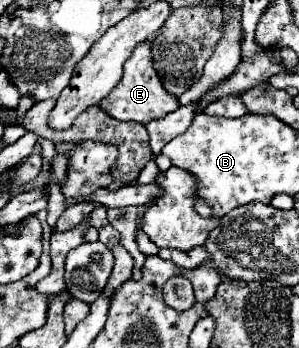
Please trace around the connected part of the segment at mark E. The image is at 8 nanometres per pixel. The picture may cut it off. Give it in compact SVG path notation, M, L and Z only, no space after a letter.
M143 41L135 47L133 55L125 61L125 73L123 79L117 83L117 87L99 103L99 107L111 115L113 119L119 121L137 121L137 123L147 123L149 119L155 117L163 117L169 111L175 111L175 107L179 107L177 97L173 97L171 93L167 93L161 85L161 79L153 67L153 55L151 55L151 41Z

